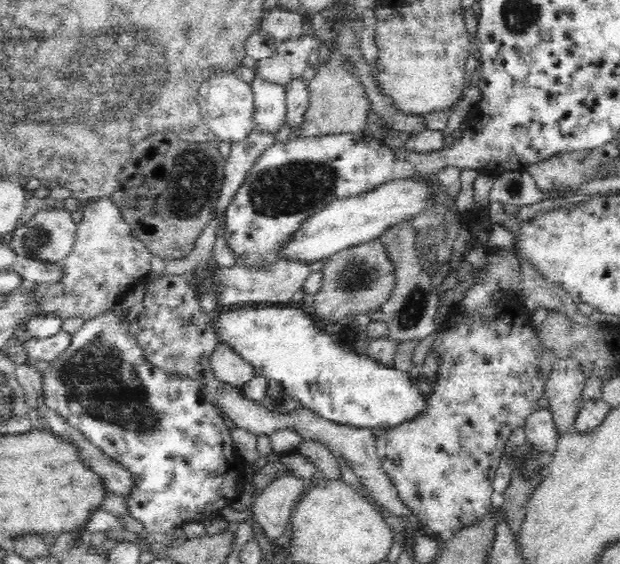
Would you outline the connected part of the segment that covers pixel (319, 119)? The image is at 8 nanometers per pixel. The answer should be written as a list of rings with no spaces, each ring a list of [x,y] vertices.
[[[339,52],[331,57],[324,57],[317,74],[308,81],[309,105],[303,113],[303,121],[299,123],[299,127],[295,127],[295,137],[364,134],[370,100],[366,97],[362,84],[352,74],[352,68],[346,57]]]

